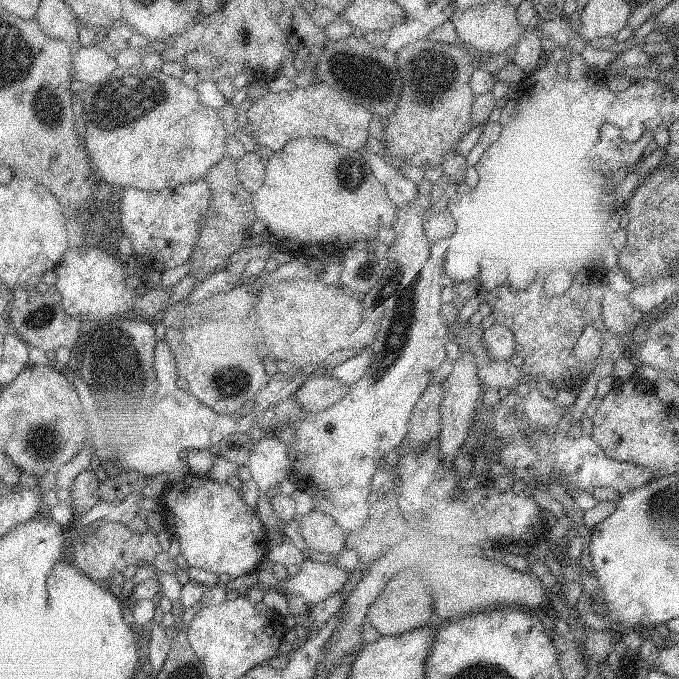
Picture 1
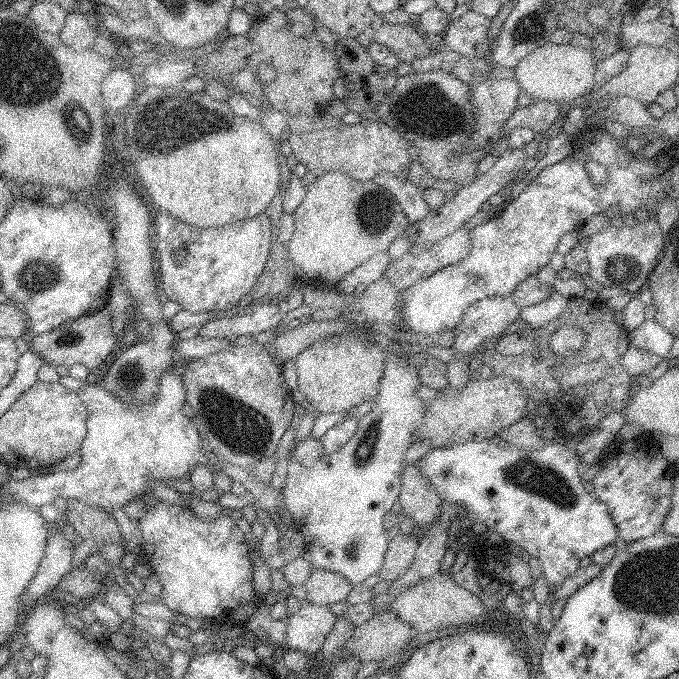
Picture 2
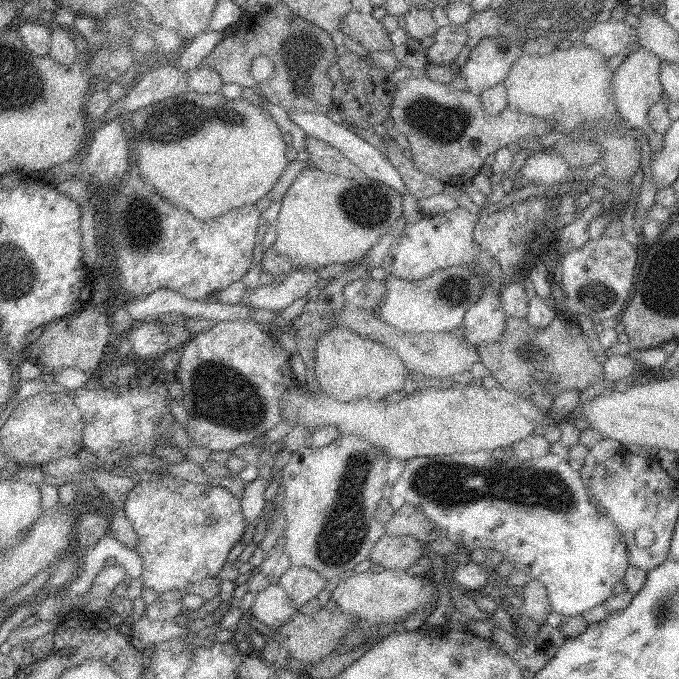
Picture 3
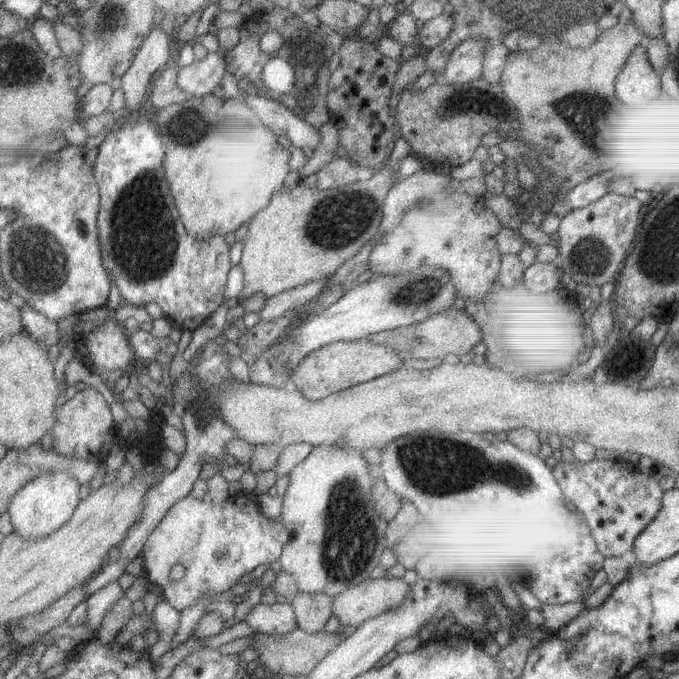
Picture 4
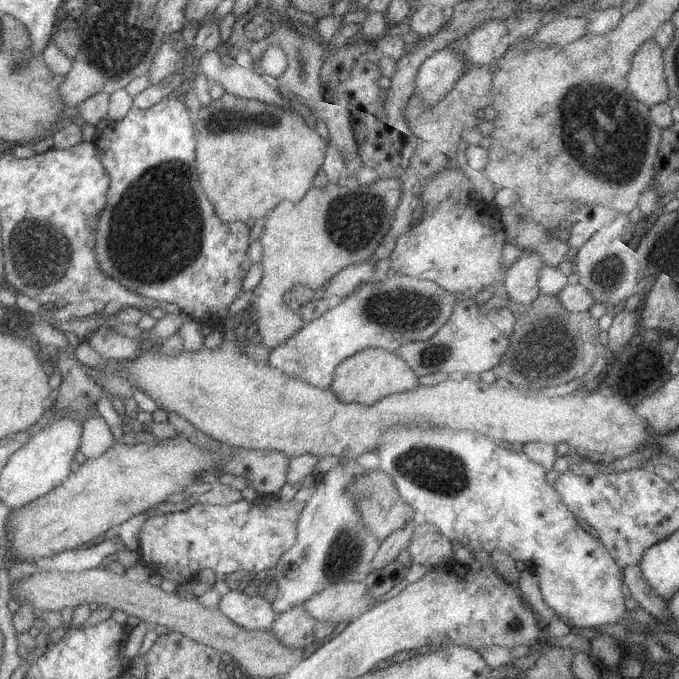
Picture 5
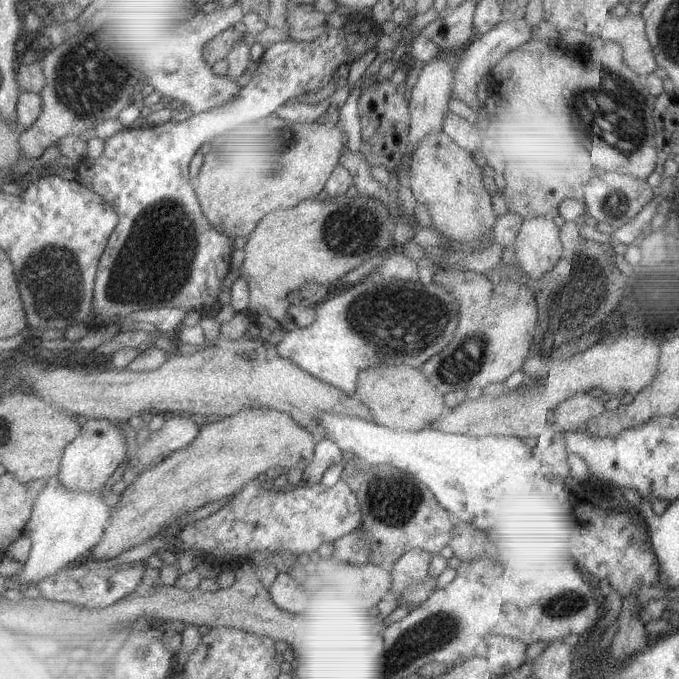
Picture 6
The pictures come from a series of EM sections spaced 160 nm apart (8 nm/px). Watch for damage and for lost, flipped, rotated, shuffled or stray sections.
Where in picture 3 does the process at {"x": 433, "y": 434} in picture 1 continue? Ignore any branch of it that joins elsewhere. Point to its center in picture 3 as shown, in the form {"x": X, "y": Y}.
{"x": 408, "y": 521}

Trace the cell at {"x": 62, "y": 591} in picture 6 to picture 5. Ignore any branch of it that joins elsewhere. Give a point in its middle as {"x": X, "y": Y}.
{"x": 73, "y": 561}

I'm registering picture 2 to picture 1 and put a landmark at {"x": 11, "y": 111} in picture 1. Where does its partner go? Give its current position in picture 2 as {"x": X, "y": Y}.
{"x": 46, "y": 134}

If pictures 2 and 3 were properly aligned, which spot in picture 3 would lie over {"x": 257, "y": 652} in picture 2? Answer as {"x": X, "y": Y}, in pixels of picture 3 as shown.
{"x": 236, "y": 630}

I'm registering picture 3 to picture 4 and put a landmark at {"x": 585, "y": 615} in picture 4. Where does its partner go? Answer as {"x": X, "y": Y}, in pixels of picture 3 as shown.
{"x": 606, "y": 634}

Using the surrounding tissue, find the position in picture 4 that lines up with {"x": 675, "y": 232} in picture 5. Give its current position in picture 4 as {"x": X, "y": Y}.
{"x": 674, "y": 214}

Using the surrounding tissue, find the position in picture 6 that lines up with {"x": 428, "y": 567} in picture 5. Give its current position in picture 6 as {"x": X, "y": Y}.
{"x": 466, "y": 571}

